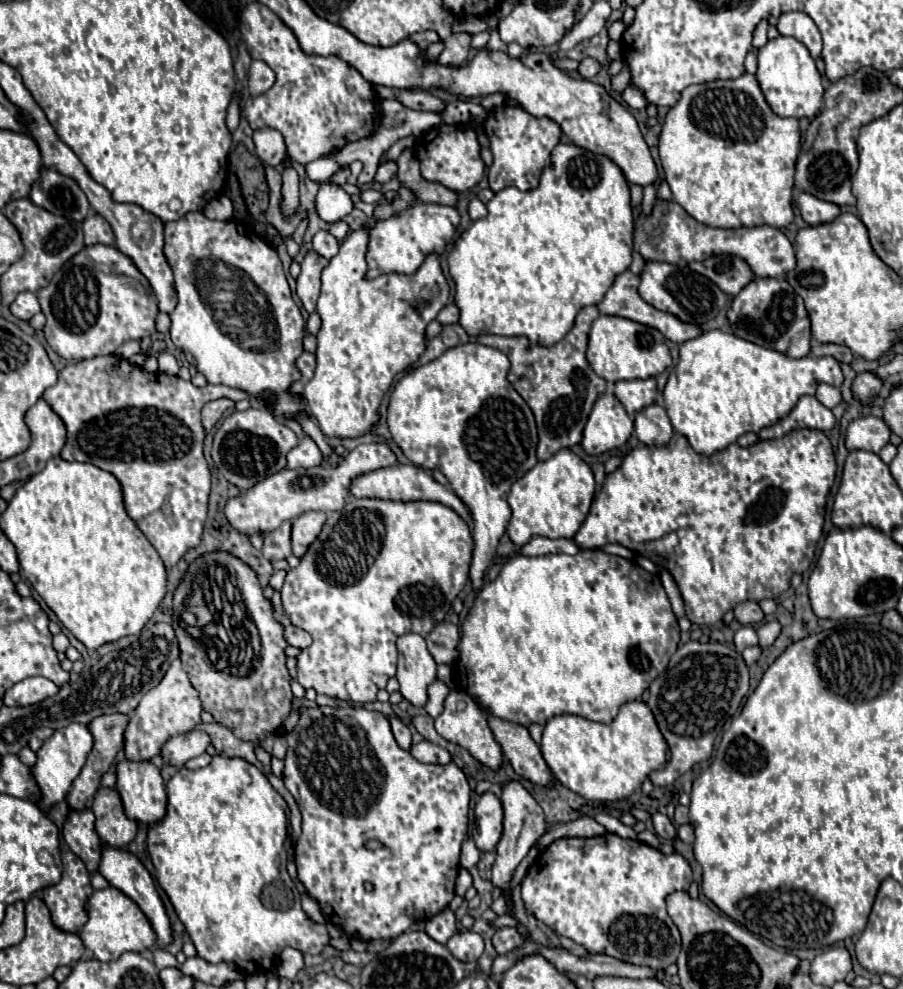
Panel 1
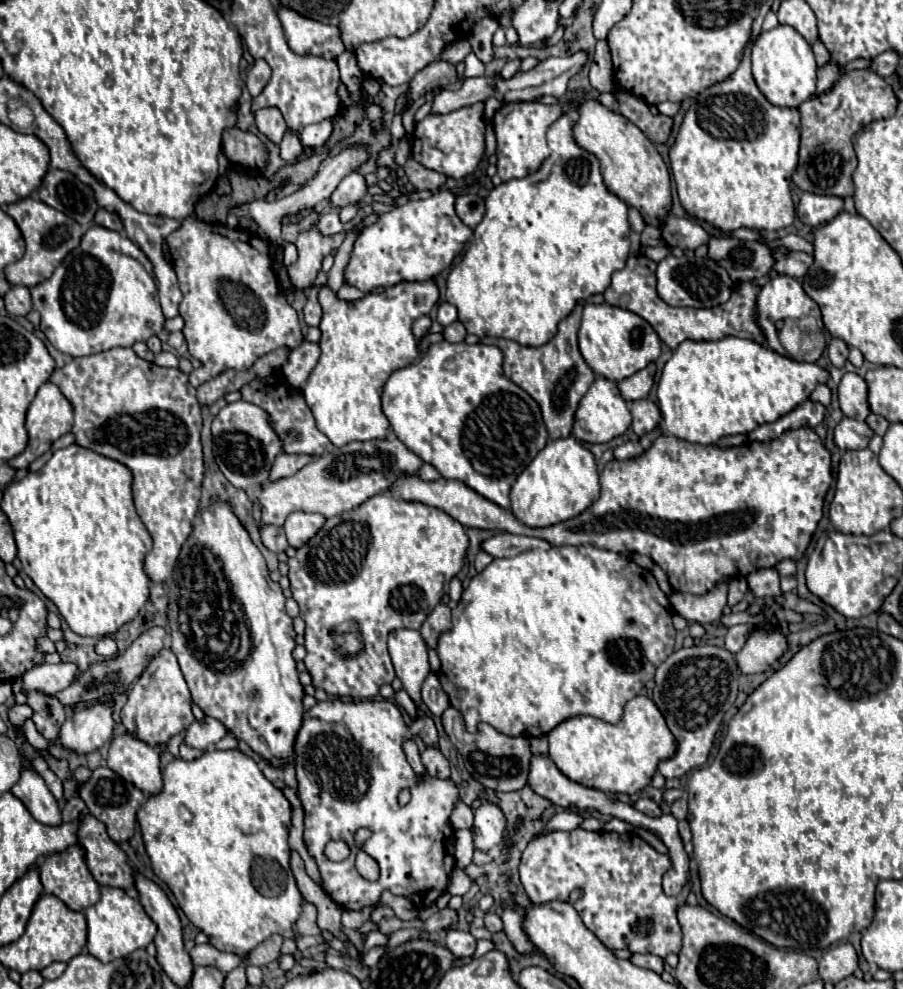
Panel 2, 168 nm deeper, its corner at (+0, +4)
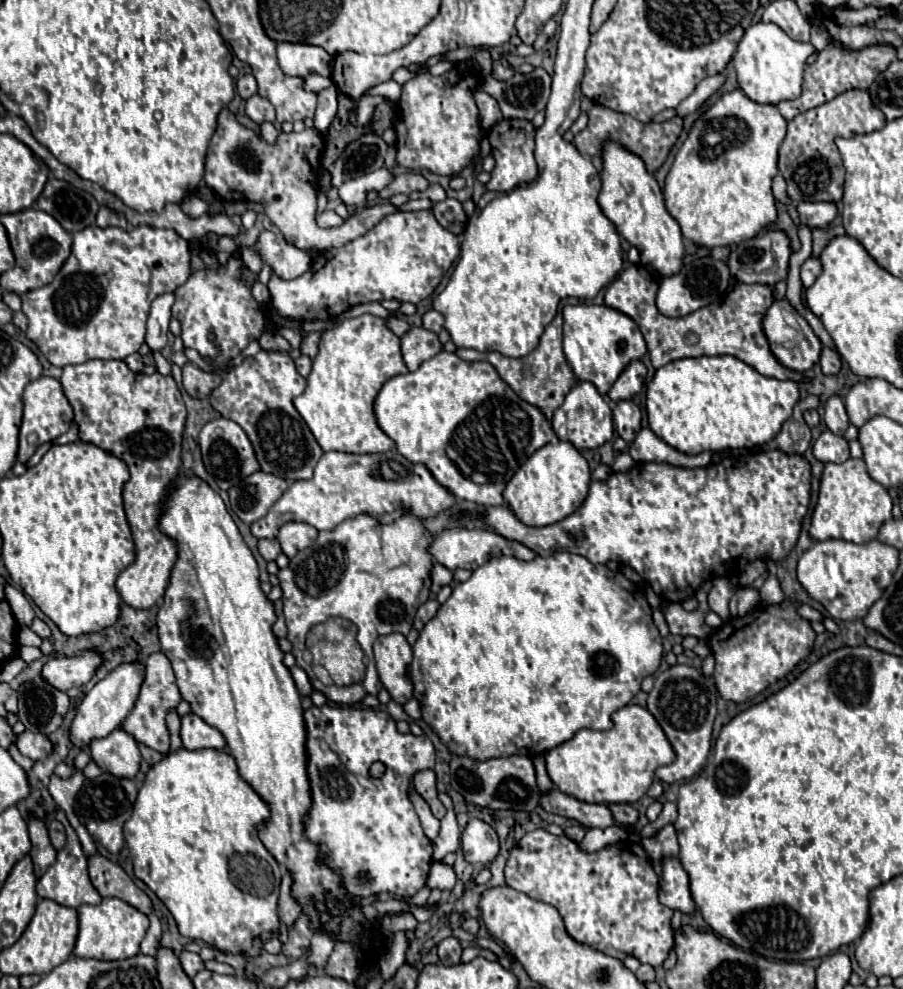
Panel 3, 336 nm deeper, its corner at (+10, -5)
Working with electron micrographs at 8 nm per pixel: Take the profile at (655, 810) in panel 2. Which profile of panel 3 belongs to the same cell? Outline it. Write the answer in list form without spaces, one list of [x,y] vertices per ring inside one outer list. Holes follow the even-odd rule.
[[[610,804],[608,810],[612,812],[612,818],[618,822],[618,824],[624,824],[624,826],[630,826],[638,820],[638,812],[636,808],[632,808],[630,804]]]

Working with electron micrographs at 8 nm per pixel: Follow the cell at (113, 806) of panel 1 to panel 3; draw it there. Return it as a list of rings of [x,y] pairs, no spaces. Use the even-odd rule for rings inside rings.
[[[102,772],[98,778],[86,780],[82,784],[82,788],[76,796],[76,802],[74,802],[74,812],[98,844],[102,844],[108,852],[118,854],[124,846],[122,824],[130,818],[136,796],[138,796],[138,786],[132,778],[118,778],[108,772]]]

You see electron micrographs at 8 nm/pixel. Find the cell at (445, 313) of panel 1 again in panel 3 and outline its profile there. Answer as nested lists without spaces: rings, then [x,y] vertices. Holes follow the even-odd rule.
[[[428,310],[424,316],[422,316],[422,322],[424,322],[424,328],[430,330],[430,332],[440,332],[442,330],[442,324],[444,324],[444,316],[436,310]]]

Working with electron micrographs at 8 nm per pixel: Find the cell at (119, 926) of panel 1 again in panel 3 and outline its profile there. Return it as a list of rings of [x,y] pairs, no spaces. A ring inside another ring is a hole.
[[[104,898],[98,906],[80,906],[80,932],[74,954],[94,960],[124,960],[140,952],[140,942],[148,930],[148,916],[120,898]]]

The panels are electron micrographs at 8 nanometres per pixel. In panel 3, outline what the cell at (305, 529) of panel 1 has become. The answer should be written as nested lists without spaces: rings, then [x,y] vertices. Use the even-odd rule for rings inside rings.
[[[288,522],[280,528],[280,534],[278,534],[282,552],[288,558],[292,558],[296,552],[308,548],[314,542],[314,538],[318,538],[318,530],[304,522]]]

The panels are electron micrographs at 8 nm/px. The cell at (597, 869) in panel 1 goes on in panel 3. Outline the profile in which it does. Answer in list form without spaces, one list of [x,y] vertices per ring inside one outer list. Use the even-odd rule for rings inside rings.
[[[546,830],[528,832],[510,852],[506,862],[506,884],[514,890],[528,894],[534,900],[554,906],[566,926],[566,932],[580,944],[588,944],[612,958],[624,960],[626,956],[636,956],[640,962],[650,966],[660,966],[670,948],[674,946],[674,936],[670,930],[672,910],[662,906],[658,900],[658,876],[650,864],[650,858],[642,844],[638,842],[618,842],[606,846],[598,852],[582,852],[578,844],[566,836],[552,836]]]

